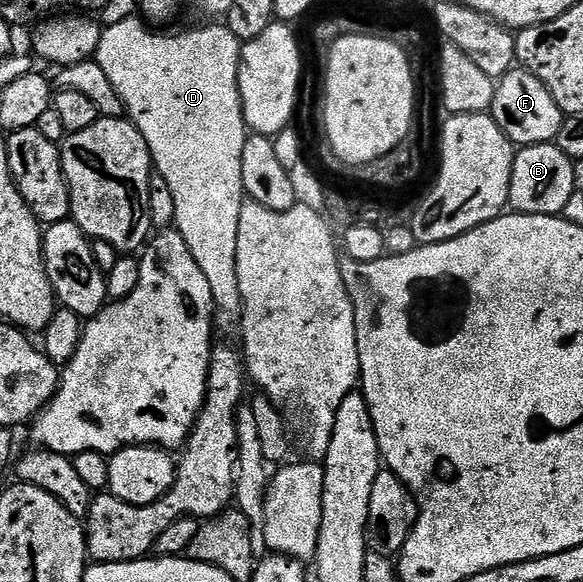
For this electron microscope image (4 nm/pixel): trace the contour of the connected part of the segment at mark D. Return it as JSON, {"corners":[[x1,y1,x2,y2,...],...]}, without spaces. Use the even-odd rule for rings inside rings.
{"corners":[[131,18,105,27,94,59,98,66,102,66,106,78,110,78,114,90,118,90,127,119,132,121,142,138,146,138,155,175,166,178,166,186,170,186,176,215,174,228,182,234,182,238,186,238,186,246,190,246,194,262,198,262,202,274,206,274,206,282,210,282,215,327,235,329,244,307,238,290,236,259,238,214,242,214,242,206,246,203,242,150,246,150,250,135,248,124,244,121,242,94,238,86,242,42,224,22,208,22,210,24,205,28,196,28,193,32,163,36,160,32,151,32,147,28,149,25,138,19]]}

